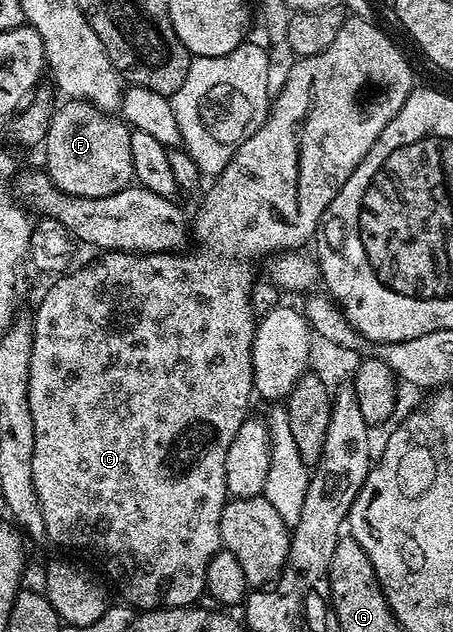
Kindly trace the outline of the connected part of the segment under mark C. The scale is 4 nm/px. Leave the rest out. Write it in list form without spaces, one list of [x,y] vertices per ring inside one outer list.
[[[348,16],[344,20],[341,31],[337,31],[337,36],[334,37],[333,43],[329,43],[329,47],[325,47],[325,51],[321,51],[317,55],[300,57],[296,60],[293,71],[289,71],[289,79],[285,79],[285,87],[281,87],[281,91],[270,102],[267,119],[263,122],[263,126],[257,131],[253,131],[253,135],[249,135],[249,139],[245,139],[245,143],[241,143],[237,147],[233,159],[229,159],[226,167],[212,180],[215,182],[208,187],[207,194],[204,195],[203,202],[200,203],[195,217],[193,213],[193,241],[194,244],[195,241],[199,244],[195,250],[192,248],[190,251],[180,251],[178,253],[121,253],[118,251],[107,251],[100,256],[103,258],[96,265],[87,265],[84,269],[75,267],[62,275],[56,276],[52,280],[55,282],[48,287],[47,294],[40,299],[39,306],[36,307],[35,313],[33,312],[33,324],[31,327],[33,347],[29,355],[29,395],[27,396],[27,402],[29,403],[29,411],[33,411],[33,487],[37,491],[37,503],[41,503],[41,515],[45,518],[46,540],[48,542],[52,541],[55,545],[64,545],[67,549],[76,549],[77,552],[84,553],[84,555],[79,554],[84,558],[92,557],[96,561],[94,564],[102,570],[105,577],[105,572],[107,572],[108,578],[106,577],[106,580],[112,586],[115,584],[119,588],[120,595],[124,597],[120,598],[128,606],[134,607],[139,611],[146,611],[148,609],[181,609],[194,606],[198,602],[195,600],[199,596],[201,598],[204,596],[207,587],[205,583],[205,571],[209,565],[209,559],[213,559],[213,555],[221,547],[219,539],[221,511],[229,500],[227,484],[225,483],[225,455],[229,455],[229,443],[233,443],[233,439],[237,435],[237,427],[248,416],[247,404],[250,403],[251,397],[253,398],[253,390],[255,388],[254,371],[251,366],[251,344],[254,339],[257,314],[251,309],[251,287],[257,280],[257,274],[251,270],[251,265],[247,261],[255,261],[258,257],[267,259],[272,255],[278,255],[284,251],[298,250],[300,247],[306,246],[303,244],[310,237],[312,240],[316,236],[329,203],[333,203],[337,191],[341,191],[345,179],[349,179],[349,175],[353,175],[353,171],[359,166],[361,159],[365,159],[365,155],[369,155],[369,147],[373,147],[373,143],[377,143],[381,131],[385,131],[385,127],[389,127],[393,115],[397,115],[397,111],[401,111],[401,107],[405,107],[405,99],[409,99],[409,95],[412,89],[416,88],[416,85],[417,81],[415,81],[414,75],[411,74],[411,65],[407,62],[406,55],[373,22],[366,21],[363,17]]]

